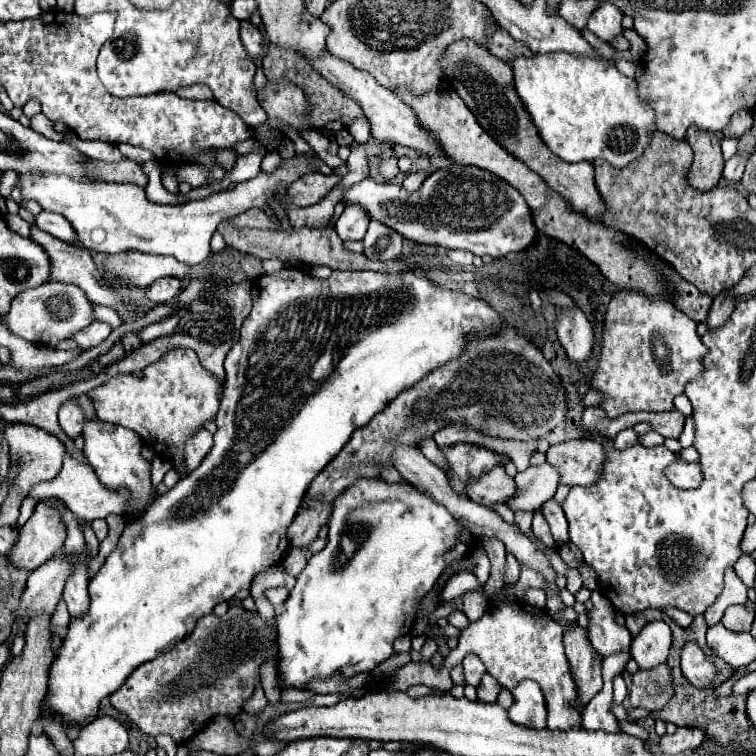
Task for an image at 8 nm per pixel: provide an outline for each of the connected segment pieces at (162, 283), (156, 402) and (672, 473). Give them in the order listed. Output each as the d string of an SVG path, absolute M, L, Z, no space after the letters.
M162 277L146 287L146 297L156 305L164 305L164 303L170 303L180 293L180 287L182 287L180 279Z
M172 349L156 363L148 365L142 377L112 377L112 381L92 389L88 397L92 399L100 421L136 431L146 445L152 445L160 457L172 463L172 469L184 475L186 441L192 433L202 429L206 421L216 419L220 407L220 385L216 385L216 379L200 365L198 355L192 349Z
M678 457L678 461L666 469L666 477L674 487L696 489L702 483L702 469L698 463L686 463Z

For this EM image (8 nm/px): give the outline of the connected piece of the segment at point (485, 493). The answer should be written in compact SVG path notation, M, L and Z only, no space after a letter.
M494 465L488 473L468 481L466 485L468 497L486 507L508 501L508 497L512 497L514 491L516 491L516 483L512 477L504 473L502 465Z

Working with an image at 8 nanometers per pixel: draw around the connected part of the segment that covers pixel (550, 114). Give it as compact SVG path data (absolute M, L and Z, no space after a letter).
M536 53L530 59L518 57L512 61L514 83L520 99L524 101L540 137L560 159L568 163L604 159L614 167L626 167L638 159L650 145L652 133L656 131L654 111L646 101L640 101L636 81L622 75L614 65L600 57L578 55L578 53Z

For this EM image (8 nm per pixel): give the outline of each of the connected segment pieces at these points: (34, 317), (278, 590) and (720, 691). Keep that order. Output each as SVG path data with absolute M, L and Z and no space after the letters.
M48 283L36 289L28 289L20 293L10 307L10 313L4 315L4 325L18 337L24 337L36 345L56 345L58 341L72 339L78 331L88 327L94 319L92 303L86 293L76 285L66 283Z
M274 587L274 589L264 591L264 597L266 597L274 607L280 607L280 605L288 599L288 589L286 589L286 587Z
M740 667L738 669L738 673L735 676L732 676L729 680L715 688L714 693L716 696L728 696L732 692L732 688L734 684L746 674L747 672L747 667Z

